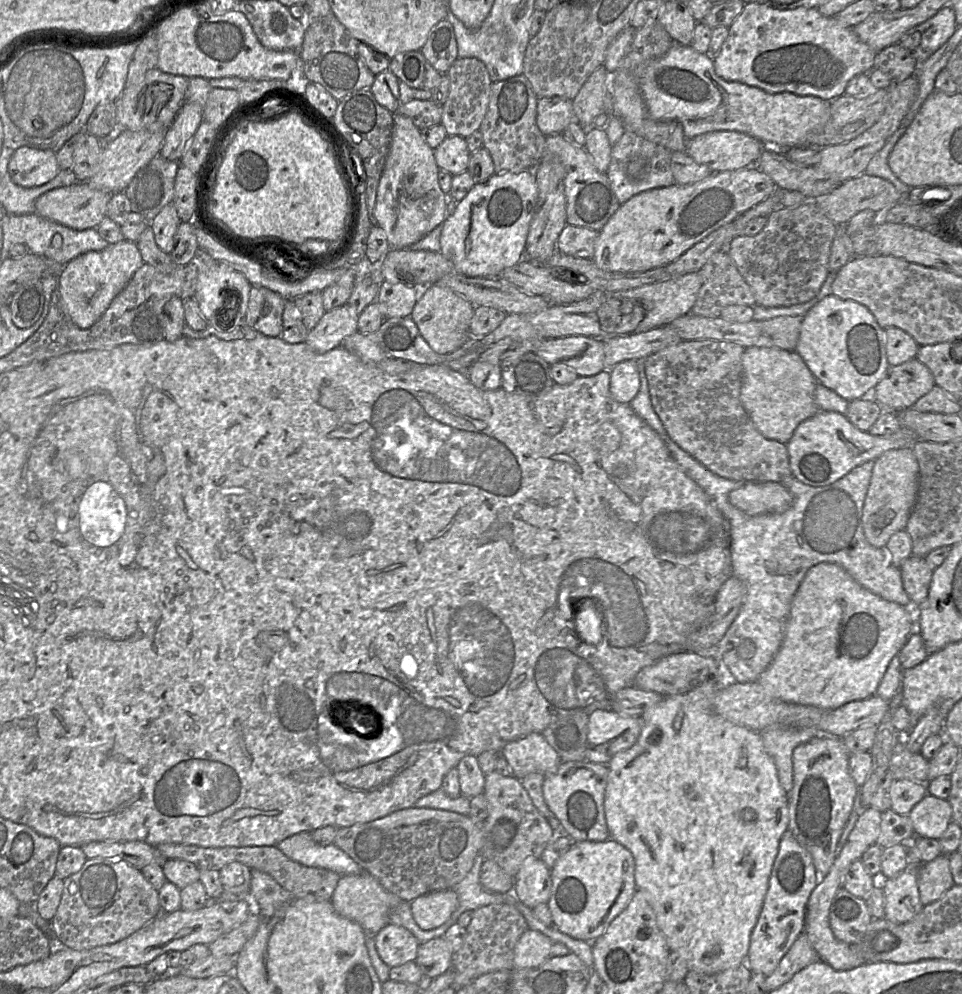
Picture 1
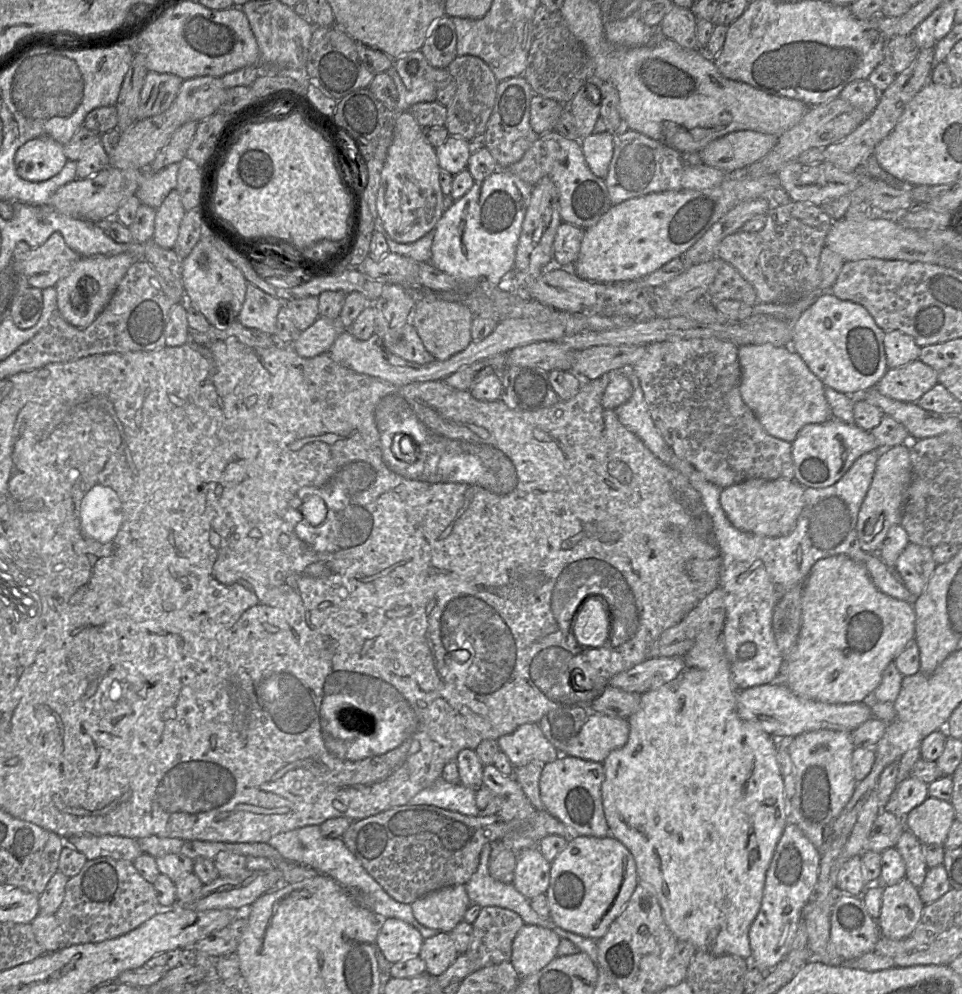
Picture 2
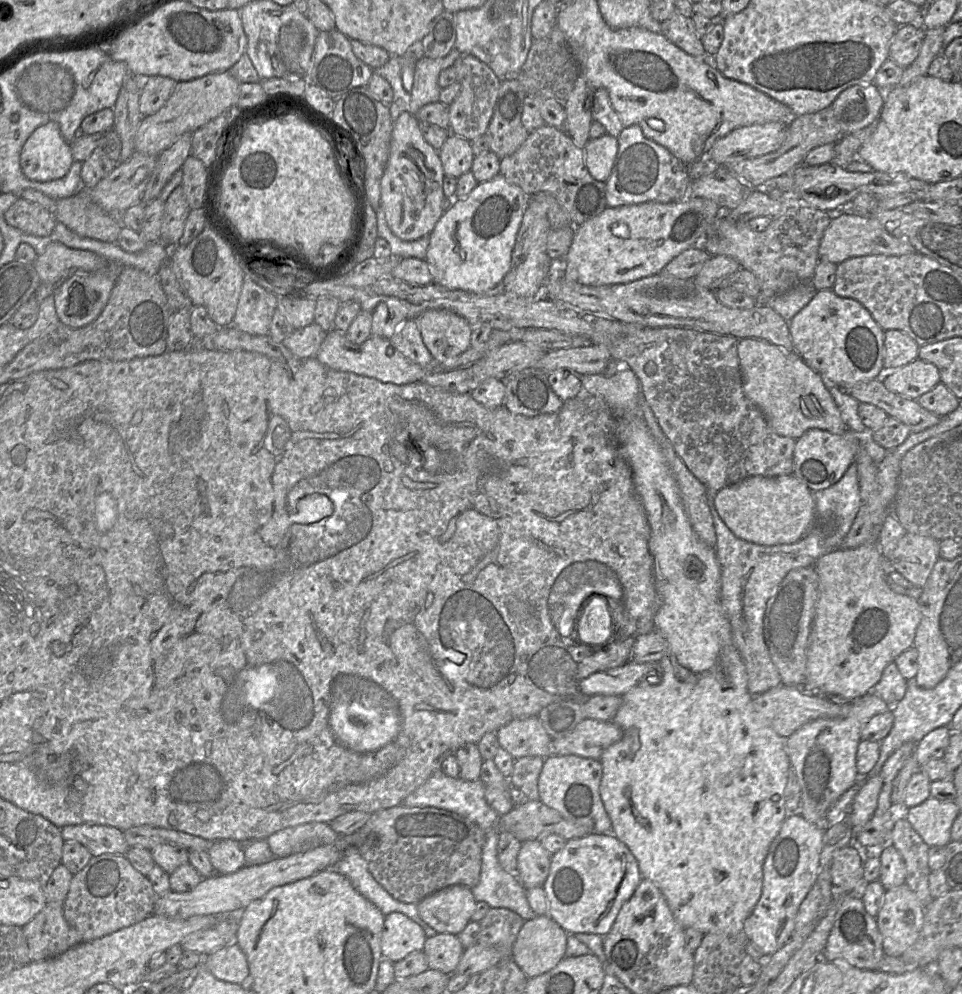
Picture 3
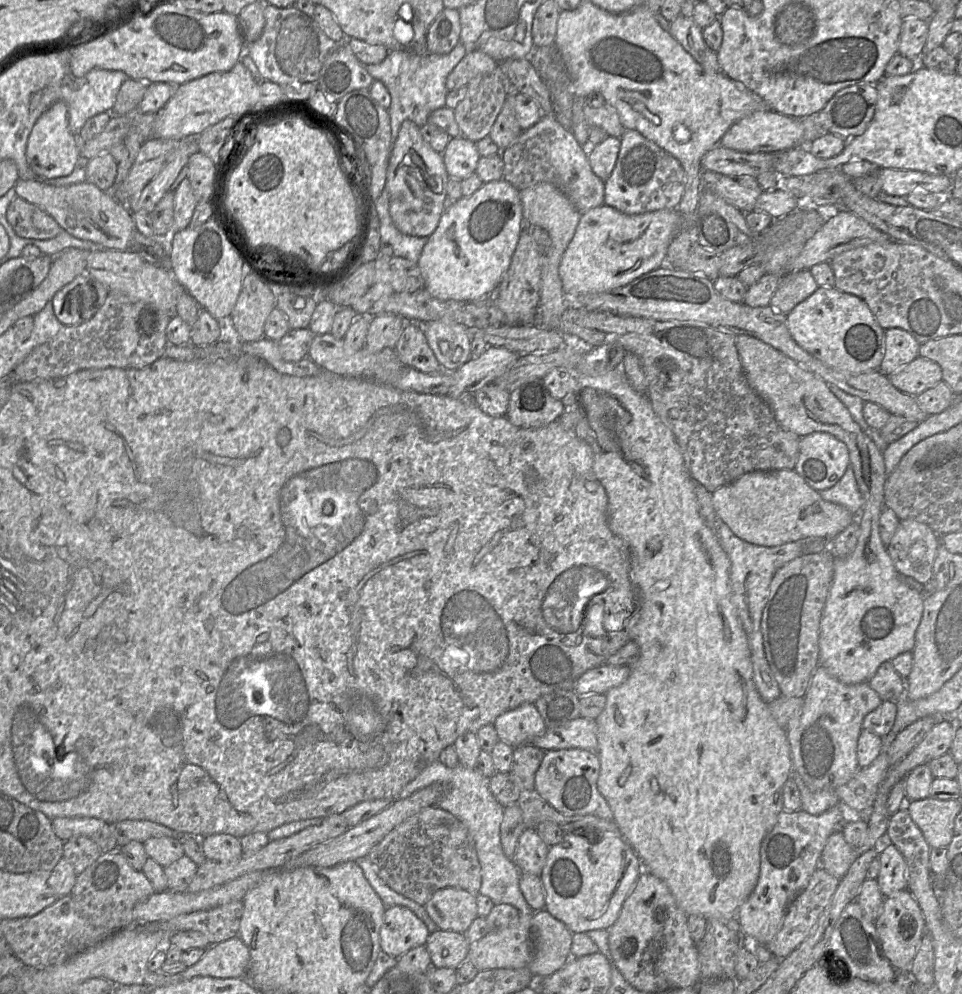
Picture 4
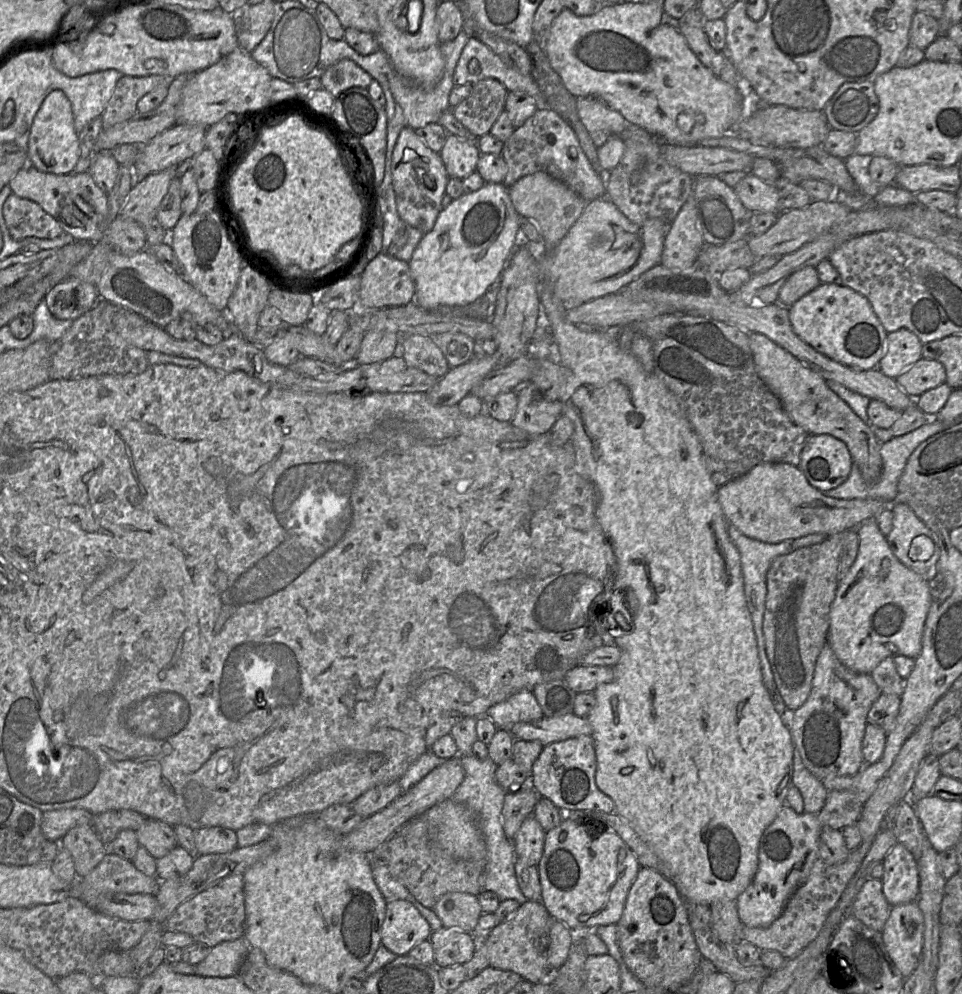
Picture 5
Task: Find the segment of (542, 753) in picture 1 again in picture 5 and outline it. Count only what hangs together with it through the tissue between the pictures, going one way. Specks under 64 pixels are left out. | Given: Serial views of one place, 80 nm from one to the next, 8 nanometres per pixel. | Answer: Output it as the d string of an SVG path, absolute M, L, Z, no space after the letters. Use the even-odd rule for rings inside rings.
M521 690L492 706L486 716L498 728L509 730L516 723L537 721L544 714L532 691Z

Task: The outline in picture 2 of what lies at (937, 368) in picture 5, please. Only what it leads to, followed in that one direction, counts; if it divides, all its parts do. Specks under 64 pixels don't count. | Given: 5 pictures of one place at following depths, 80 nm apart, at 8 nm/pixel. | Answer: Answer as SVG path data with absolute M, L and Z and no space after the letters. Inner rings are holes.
M917 359L905 366L888 368L875 387L888 398L916 403L937 383L937 372Z

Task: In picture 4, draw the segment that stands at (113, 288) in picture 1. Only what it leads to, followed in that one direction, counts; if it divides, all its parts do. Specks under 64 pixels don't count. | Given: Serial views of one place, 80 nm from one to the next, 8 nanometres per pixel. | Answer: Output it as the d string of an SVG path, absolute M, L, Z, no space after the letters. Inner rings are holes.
M80 274L53 295L54 314L63 325L79 325L101 308L108 294L103 283L89 274Z

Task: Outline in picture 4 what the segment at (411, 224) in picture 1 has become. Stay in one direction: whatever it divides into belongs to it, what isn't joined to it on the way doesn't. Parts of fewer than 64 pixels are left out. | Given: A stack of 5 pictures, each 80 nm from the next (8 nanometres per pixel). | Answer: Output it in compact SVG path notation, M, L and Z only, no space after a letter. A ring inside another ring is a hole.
M405 120L392 146L385 185L389 192L390 216L400 232L425 238L433 234L444 213L448 179L442 153L435 151L426 142L417 124Z

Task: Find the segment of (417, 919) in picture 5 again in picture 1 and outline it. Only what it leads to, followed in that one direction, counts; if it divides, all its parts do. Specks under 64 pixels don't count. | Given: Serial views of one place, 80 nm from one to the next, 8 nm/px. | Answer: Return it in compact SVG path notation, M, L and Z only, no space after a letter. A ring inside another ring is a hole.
M388 923L374 935L377 952L390 968L415 961L420 943L406 928Z

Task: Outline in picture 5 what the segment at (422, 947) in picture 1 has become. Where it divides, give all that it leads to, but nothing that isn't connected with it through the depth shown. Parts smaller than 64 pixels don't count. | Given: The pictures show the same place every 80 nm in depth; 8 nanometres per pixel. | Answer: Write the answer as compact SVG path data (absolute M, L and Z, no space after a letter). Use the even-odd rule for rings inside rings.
M446 927L432 931L429 940L434 950L434 964L439 969L467 963L479 943L467 931Z

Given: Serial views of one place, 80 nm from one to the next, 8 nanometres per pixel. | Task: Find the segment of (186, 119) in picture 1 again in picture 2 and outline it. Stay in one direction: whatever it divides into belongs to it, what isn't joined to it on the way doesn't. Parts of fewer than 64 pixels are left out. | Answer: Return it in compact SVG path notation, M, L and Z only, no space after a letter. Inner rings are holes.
M190 121L179 127L151 163L152 171L160 171L173 163L180 163L187 155L198 122Z

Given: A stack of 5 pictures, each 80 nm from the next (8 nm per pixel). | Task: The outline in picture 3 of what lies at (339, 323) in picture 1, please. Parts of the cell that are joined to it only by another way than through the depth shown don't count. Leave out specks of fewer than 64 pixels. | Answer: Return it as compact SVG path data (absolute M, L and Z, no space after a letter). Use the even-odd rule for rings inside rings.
M312 323L302 329L294 330L282 344L295 357L308 359L315 357L327 333L318 324Z

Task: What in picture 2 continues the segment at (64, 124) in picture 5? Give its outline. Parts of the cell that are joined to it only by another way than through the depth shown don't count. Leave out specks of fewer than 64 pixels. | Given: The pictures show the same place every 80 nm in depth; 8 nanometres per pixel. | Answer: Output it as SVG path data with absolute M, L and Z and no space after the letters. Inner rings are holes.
M50 136L27 141L15 154L16 173L31 182L42 182L56 176L68 161L63 146Z

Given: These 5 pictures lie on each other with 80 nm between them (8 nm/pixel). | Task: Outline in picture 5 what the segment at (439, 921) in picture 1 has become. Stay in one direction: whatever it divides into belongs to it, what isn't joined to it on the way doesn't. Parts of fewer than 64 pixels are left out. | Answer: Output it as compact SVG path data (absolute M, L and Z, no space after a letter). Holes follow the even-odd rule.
M448 892L442 895L432 908L443 927L456 928L471 933L482 914L475 895L464 892Z

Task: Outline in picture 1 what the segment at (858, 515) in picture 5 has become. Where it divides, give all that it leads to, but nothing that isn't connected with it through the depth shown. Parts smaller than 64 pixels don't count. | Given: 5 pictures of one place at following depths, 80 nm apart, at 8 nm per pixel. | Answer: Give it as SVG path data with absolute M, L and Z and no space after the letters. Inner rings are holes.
M746 482L728 495L729 503L750 516L783 513L793 504L790 491L779 482Z

